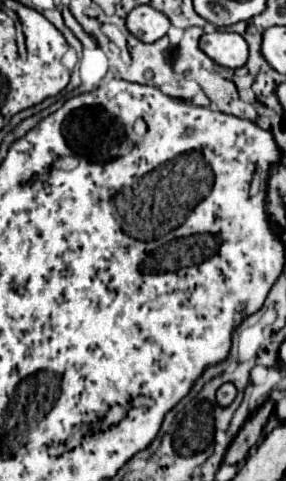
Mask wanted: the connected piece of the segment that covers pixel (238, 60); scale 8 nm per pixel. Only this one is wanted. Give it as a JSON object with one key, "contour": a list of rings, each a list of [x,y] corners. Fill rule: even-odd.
{"contour":[[[227,31],[203,33],[199,39],[199,49],[215,63],[231,69],[243,67],[247,61],[247,43],[237,33]]]}

